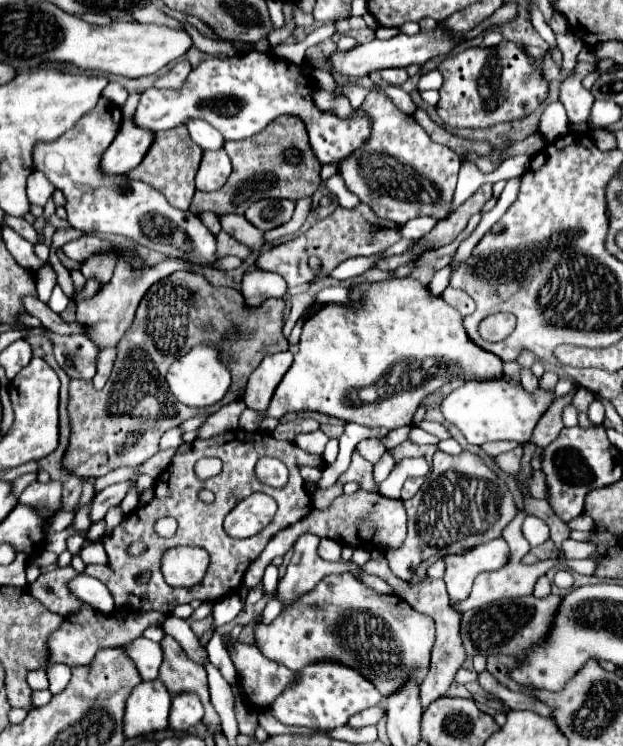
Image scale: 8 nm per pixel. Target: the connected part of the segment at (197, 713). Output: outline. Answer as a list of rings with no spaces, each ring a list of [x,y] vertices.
[[[181,692],[173,696],[169,714],[169,726],[173,730],[189,730],[201,718],[203,718],[203,706],[193,692]]]

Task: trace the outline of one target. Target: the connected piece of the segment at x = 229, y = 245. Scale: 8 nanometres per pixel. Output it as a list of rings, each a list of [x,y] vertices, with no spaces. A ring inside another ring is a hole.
[[[223,230],[217,234],[217,250],[219,250],[219,256],[229,256],[229,254],[235,254],[239,258],[247,258],[249,256],[247,246],[237,242],[233,236],[229,236]]]

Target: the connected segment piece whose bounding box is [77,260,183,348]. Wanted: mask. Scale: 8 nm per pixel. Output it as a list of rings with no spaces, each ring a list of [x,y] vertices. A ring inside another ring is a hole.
[[[167,260],[163,264],[151,266],[151,270],[139,270],[139,274],[131,274],[131,270],[127,270],[127,266],[123,266],[123,262],[117,262],[115,266],[115,274],[111,278],[109,284],[101,286],[99,292],[91,298],[85,298],[77,304],[77,320],[87,324],[87,336],[99,346],[99,348],[107,348],[107,346],[117,346],[119,338],[127,332],[127,328],[133,322],[135,310],[141,302],[141,298],[145,296],[145,292],[159,282],[161,278],[173,274],[175,270],[183,270],[181,262],[173,262]]]

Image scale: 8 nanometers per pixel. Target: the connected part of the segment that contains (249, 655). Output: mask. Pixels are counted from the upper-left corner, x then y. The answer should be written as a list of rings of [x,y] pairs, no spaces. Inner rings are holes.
[[[225,634],[225,646],[231,654],[231,660],[239,674],[239,682],[251,706],[267,710],[267,702],[271,702],[275,694],[283,692],[283,686],[291,682],[291,674],[295,672],[265,658],[255,644],[253,646],[245,646],[241,642],[231,644],[229,634]]]

